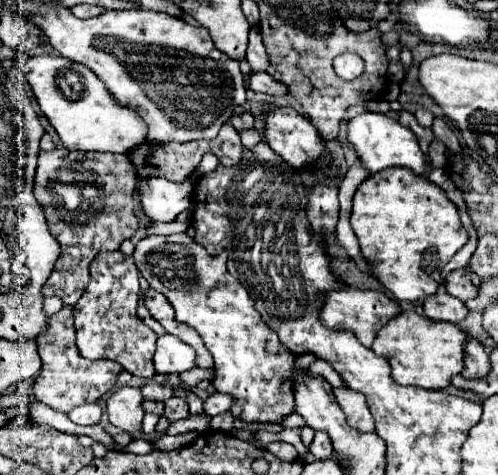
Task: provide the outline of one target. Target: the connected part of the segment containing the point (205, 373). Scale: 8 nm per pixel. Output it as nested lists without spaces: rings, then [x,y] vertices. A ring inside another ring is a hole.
[[[195,368],[195,370],[189,370],[189,372],[185,372],[185,374],[179,374],[179,378],[181,378],[181,382],[187,386],[187,388],[193,388],[195,384],[199,384],[201,380],[211,380],[213,378],[213,374],[215,374],[215,370],[213,368]]]

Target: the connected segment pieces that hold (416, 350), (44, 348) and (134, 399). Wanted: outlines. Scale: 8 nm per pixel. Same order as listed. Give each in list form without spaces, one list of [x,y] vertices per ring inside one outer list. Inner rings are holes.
[[[407,310],[397,314],[387,322],[385,328],[379,330],[373,352],[379,356],[387,356],[391,364],[391,376],[397,384],[419,386],[425,390],[437,390],[449,386],[449,380],[463,370],[463,346],[467,342],[467,334],[463,334],[453,322],[429,320],[415,310]]]
[[[63,306],[57,314],[49,318],[49,328],[45,330],[45,334],[37,338],[43,366],[39,376],[35,378],[33,394],[37,402],[43,402],[59,412],[71,412],[75,406],[99,400],[105,392],[113,390],[117,376],[123,372],[121,364],[117,362],[109,360],[89,362],[87,358],[81,358],[75,344],[75,332],[77,330],[73,326],[73,306]]]
[[[129,386],[117,388],[107,400],[109,422],[129,434],[141,432],[141,422],[145,416],[141,400],[143,396],[139,388],[129,388]]]

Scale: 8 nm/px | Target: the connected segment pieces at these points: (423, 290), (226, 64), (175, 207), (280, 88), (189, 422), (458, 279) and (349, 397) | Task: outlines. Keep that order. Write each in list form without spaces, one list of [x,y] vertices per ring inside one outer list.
[[[389,168],[377,174],[371,174],[357,188],[353,196],[353,212],[351,212],[351,228],[359,238],[359,246],[365,258],[373,260],[379,282],[393,292],[397,300],[417,302],[437,292],[441,282],[443,266],[455,256],[455,252],[467,244],[469,234],[461,224],[457,206],[447,198],[445,190],[433,184],[427,178],[417,178],[417,174],[409,174],[409,170]]]
[[[61,6],[37,10],[33,22],[43,30],[57,54],[93,70],[125,108],[131,108],[143,118],[147,124],[145,142],[183,144],[201,138],[217,138],[219,128],[231,120],[233,108],[245,104],[245,84],[239,62],[221,54],[213,46],[209,30],[203,26],[191,26],[181,18],[147,10],[107,10],[97,18],[79,20]]]
[[[139,178],[137,196],[143,212],[155,222],[171,222],[177,214],[191,206],[193,184],[169,182],[165,178]]]
[[[253,72],[249,76],[249,88],[253,92],[269,94],[269,96],[275,96],[275,98],[289,96],[289,90],[287,90],[287,86],[283,82],[277,82],[275,78],[271,78],[269,74],[263,74],[263,72]]]
[[[201,412],[201,414],[190,415],[185,420],[179,420],[179,422],[173,422],[169,424],[167,428],[167,434],[171,436],[177,436],[177,434],[185,434],[185,432],[205,432],[209,428],[209,422],[211,422],[211,416],[207,412]]]
[[[453,270],[451,274],[447,274],[443,286],[451,296],[455,296],[455,298],[459,298],[463,302],[477,296],[477,288],[471,284],[465,270]]]
[[[341,386],[341,388],[335,388],[333,394],[335,394],[341,410],[347,416],[349,426],[355,426],[357,430],[363,430],[363,432],[373,432],[373,416],[369,412],[367,400],[361,392]]]

